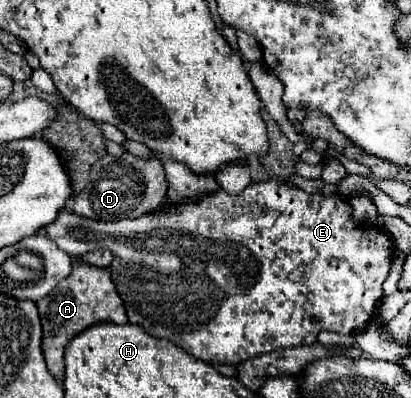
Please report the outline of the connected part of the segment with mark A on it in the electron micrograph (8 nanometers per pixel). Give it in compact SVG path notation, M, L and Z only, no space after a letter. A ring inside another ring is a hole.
M73 258L73 272L65 280L61 280L53 288L53 292L49 292L49 296L45 296L43 300L37 300L35 304L39 308L41 326L43 326L43 354L45 354L47 370L59 382L63 382L65 378L63 354L71 338L75 338L79 332L87 330L89 326L95 326L101 322L127 324L127 314L119 294L113 288L109 268L85 266L77 258Z

